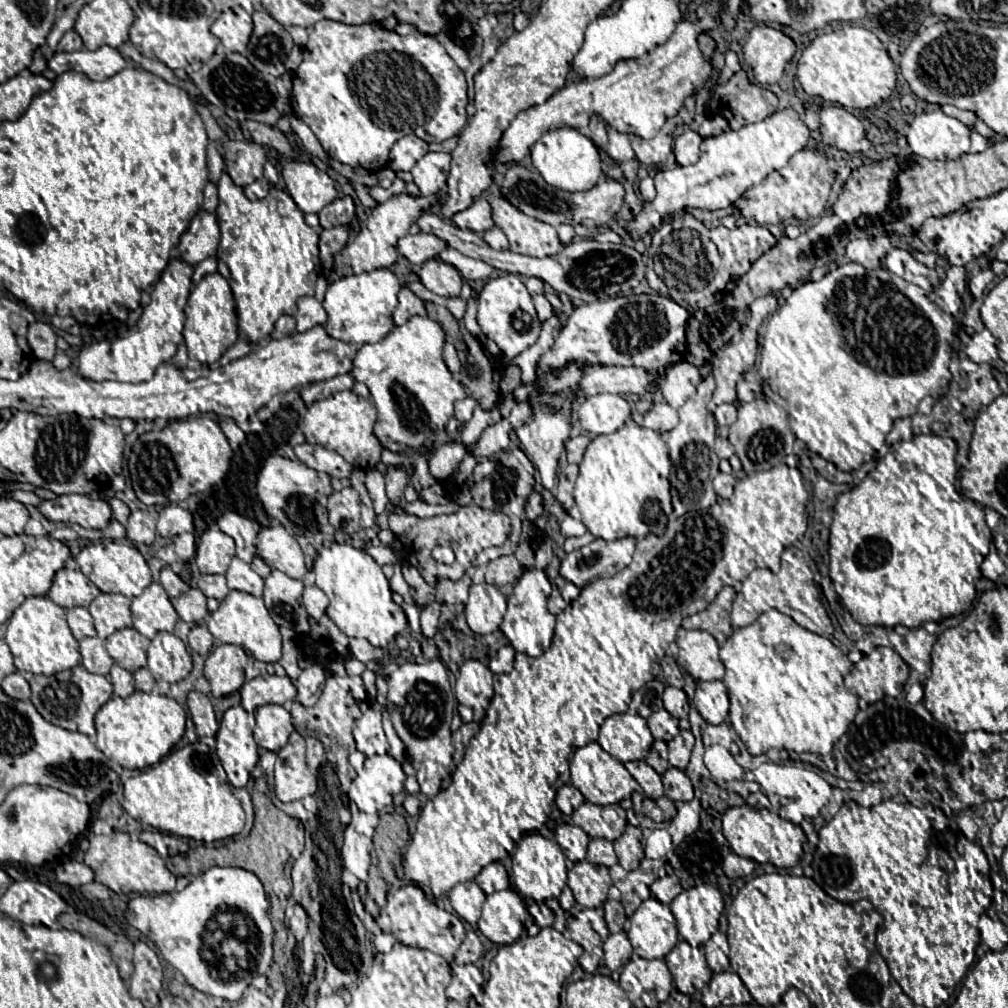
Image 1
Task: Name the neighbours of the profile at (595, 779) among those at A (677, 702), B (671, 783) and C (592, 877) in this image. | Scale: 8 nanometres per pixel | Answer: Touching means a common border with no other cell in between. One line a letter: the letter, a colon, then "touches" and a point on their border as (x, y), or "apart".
A: apart
B: apart
C: apart

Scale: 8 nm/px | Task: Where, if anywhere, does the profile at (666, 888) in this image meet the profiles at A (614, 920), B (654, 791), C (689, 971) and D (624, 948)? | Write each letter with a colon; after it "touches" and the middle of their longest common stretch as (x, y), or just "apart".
A: apart
B: apart
C: apart
D: apart

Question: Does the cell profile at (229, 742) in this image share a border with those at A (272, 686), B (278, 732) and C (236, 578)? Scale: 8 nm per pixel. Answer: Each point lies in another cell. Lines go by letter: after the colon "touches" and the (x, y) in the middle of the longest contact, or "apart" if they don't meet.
A: touches (245, 709)
B: touches (253, 730)
C: apart

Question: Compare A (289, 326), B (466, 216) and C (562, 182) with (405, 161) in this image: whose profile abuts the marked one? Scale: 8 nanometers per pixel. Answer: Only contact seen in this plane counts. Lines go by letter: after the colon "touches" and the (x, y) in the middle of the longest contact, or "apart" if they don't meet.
A: apart
B: apart
C: apart

